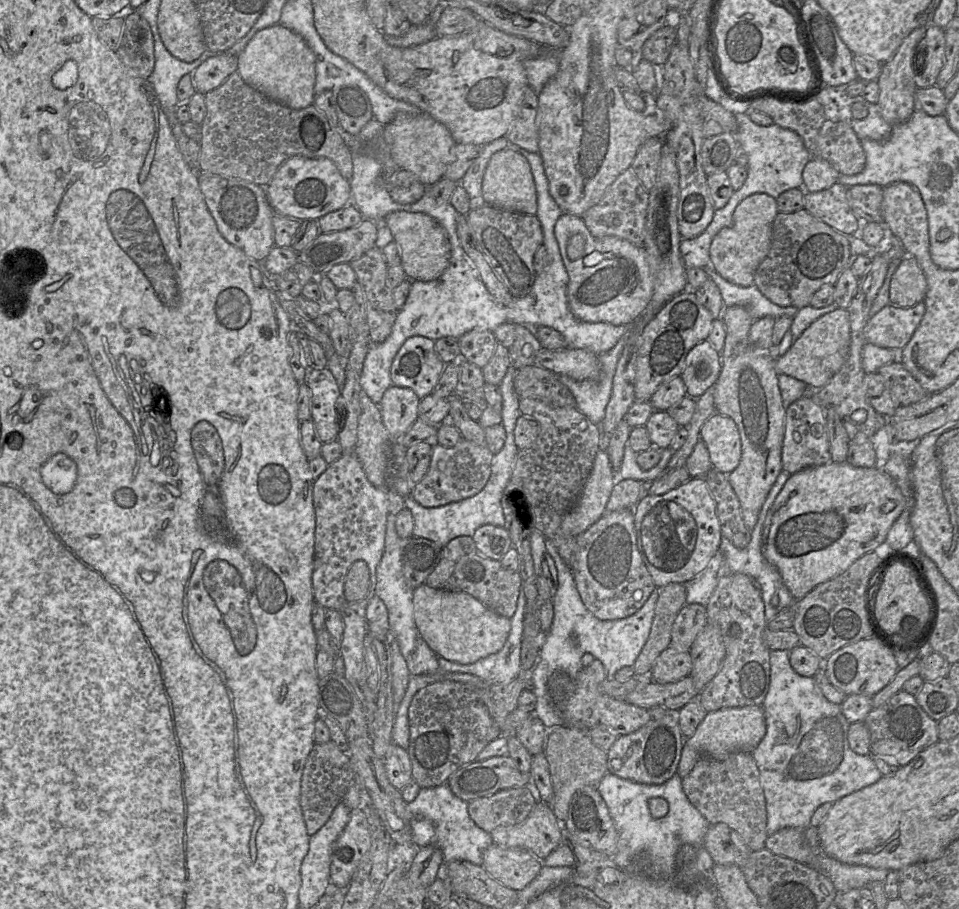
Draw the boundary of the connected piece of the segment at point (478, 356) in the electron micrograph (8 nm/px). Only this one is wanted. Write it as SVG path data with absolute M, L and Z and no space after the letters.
M472 330L458 338L463 359L484 368L492 358L498 341L492 331Z

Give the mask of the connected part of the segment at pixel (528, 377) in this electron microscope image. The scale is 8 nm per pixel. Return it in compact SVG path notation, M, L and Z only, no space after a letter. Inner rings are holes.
M531 365L516 371L514 388L519 399L531 398L553 407L576 407L576 400L572 392L556 376L554 371L541 366Z

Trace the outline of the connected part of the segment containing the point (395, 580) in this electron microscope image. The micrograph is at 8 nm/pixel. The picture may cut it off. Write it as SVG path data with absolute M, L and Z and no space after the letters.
M389 517L389 527L387 527L385 534L384 552L376 569L375 595L385 604L388 611L390 631L395 635L404 659L407 659L415 649L418 638L412 601L414 589L409 586L404 577L401 561L402 551L409 543L410 538L402 538L401 541L395 539L393 541L394 526L396 526L393 524L393 519L394 517Z

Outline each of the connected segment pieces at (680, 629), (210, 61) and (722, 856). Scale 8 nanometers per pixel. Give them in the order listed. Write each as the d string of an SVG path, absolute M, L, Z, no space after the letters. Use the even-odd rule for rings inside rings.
M687 603L679 611L671 630L671 644L680 651L689 651L694 640L708 623L706 607Z
M218 53L207 58L193 73L196 92L207 94L218 88L232 73L237 71L235 55Z
M724 823L710 824L704 836L705 848L714 865L745 865L750 853L736 831Z

